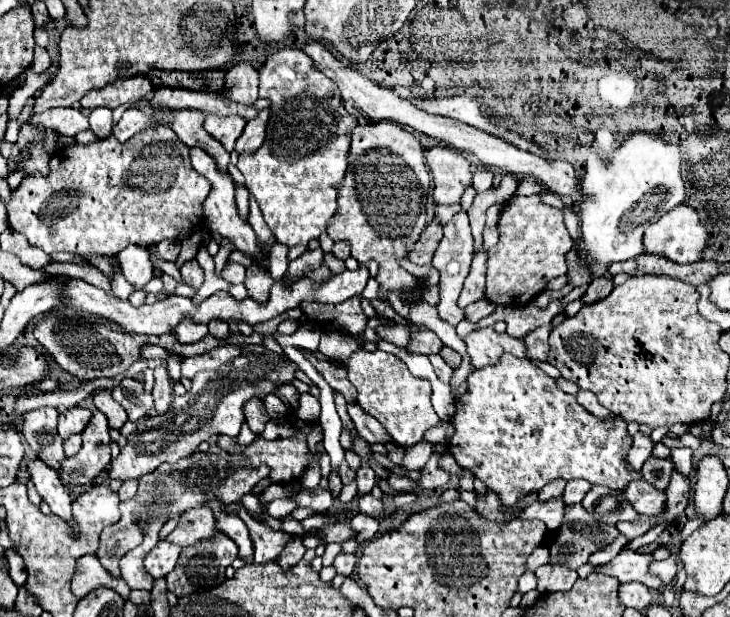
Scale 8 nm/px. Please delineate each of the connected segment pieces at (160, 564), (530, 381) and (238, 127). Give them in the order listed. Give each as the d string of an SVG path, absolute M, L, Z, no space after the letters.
M159 541L151 553L145 557L145 569L157 579L157 577L165 577L167 573L173 571L177 557L181 553L179 545L173 545L169 541Z
M505 353L495 365L473 371L467 383L467 393L455 401L455 435L449 441L449 453L461 467L471 469L477 479L495 491L507 507L513 507L529 493L539 493L543 485L553 479L585 479L617 491L623 491L629 481L643 479L641 471L631 469L627 463L627 451L633 445L633 437L629 435L623 417L597 419L589 415L573 395L563 393L555 385L555 379L545 375L527 357L517 359Z
M207 115L205 119L205 129L221 141L221 145L231 153L235 141L241 137L245 129L245 119L239 115L229 115L229 117L217 117L217 115Z

